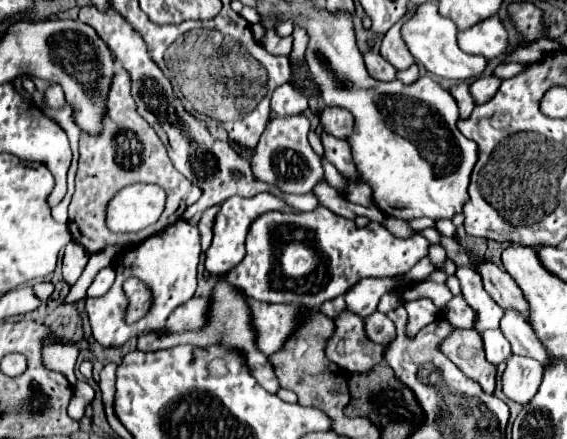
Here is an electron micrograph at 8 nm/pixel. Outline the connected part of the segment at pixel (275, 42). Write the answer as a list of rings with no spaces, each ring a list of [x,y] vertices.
[[[265,28],[265,34],[263,34],[263,38],[261,38],[261,46],[263,46],[267,52],[271,52],[271,54],[289,56],[291,50],[293,50],[293,38],[291,38],[291,36],[279,38],[273,28]]]

